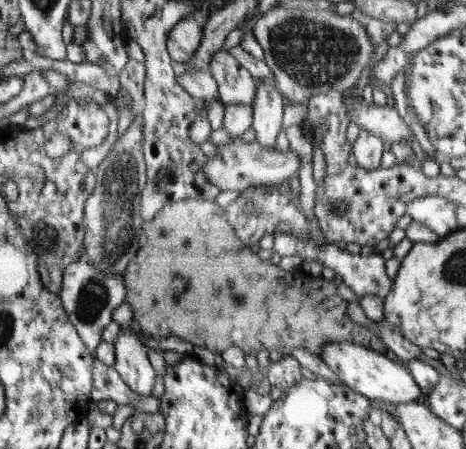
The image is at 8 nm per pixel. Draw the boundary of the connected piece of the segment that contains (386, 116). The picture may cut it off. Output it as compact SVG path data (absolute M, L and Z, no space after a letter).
M350 90L342 93L342 103L346 107L349 123L356 123L360 129L374 133L388 146L408 143L413 132L406 119L400 117L395 107L368 105L362 97L356 97Z

